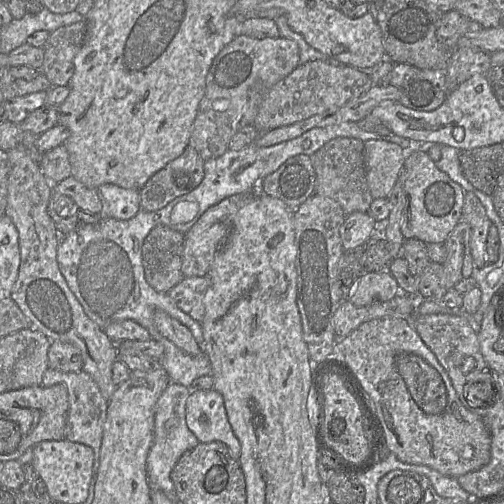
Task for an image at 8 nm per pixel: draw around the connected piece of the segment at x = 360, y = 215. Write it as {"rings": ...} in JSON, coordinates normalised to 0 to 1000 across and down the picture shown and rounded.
{"rings":[[[698,421],[687,429],[673,456],[685,498],[726,484],[750,442],[728,421]]]}

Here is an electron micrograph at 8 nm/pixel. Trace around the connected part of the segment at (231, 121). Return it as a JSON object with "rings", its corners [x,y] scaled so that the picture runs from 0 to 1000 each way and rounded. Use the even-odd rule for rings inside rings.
{"rings":[[[470,71],[427,113],[409,153],[407,187],[395,206],[373,288],[409,321],[454,298],[460,272],[484,250],[502,248],[514,214],[554,161],[593,127],[593,93],[577,77]]]}

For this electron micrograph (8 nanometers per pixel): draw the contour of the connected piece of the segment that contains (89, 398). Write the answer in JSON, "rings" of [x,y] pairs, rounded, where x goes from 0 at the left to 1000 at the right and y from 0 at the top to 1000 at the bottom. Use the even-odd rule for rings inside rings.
{"rings":[[[95,730],[83,752],[83,766],[99,768],[111,762],[129,762],[135,774],[137,810],[127,867],[141,877],[163,879],[185,891],[185,950],[192,944],[198,923],[198,893],[206,841],[212,829],[214,796],[204,788],[185,750],[165,734],[157,738],[123,738]]]}

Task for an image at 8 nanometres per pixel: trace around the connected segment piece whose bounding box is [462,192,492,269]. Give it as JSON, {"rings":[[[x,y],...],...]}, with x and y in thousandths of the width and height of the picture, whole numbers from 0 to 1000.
{"rings":[[[925,381],[917,413],[917,438],[931,444],[935,454],[935,504],[940,534],[964,528],[964,480],[976,440],[952,397],[937,381]]]}

